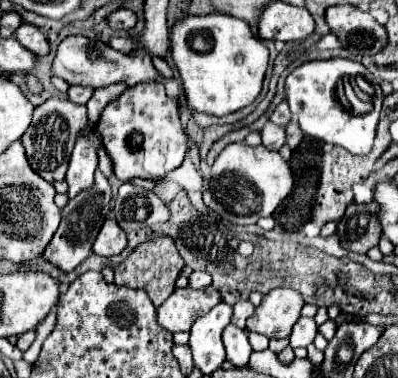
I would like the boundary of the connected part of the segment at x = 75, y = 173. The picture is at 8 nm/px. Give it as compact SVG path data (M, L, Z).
M94 125L90 127L90 135L78 135L78 143L74 145L70 167L66 173L68 181L68 197L76 197L82 189L94 185L94 171L98 167L98 149L102 147L102 139L94 133Z

